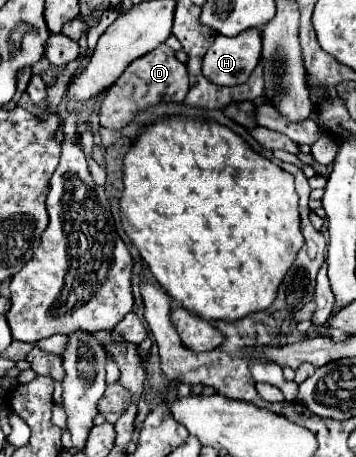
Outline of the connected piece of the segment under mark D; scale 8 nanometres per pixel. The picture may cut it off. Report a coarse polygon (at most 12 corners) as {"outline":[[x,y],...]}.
{"outline":[[171,47],[135,59],[107,89],[101,125],[125,127],[165,95],[183,101],[187,67]]}

